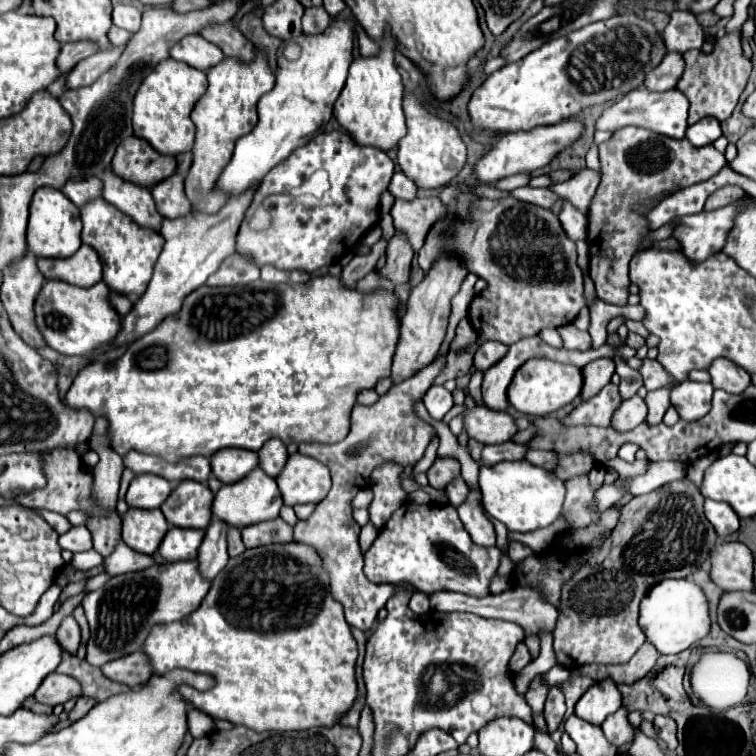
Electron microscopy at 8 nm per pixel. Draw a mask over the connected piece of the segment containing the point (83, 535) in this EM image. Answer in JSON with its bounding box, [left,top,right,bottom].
[58,526,92,552]

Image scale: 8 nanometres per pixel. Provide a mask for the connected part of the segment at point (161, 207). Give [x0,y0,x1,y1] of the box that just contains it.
[150,174,190,218]

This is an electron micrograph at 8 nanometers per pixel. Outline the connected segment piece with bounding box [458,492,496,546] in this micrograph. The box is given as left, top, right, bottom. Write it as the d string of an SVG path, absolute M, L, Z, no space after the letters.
M470 492L468 500L458 508L458 516L464 524L464 528L468 530L470 538L478 544L478 546L494 546L496 544L496 532L492 522L482 514L480 508L480 496L476 492Z

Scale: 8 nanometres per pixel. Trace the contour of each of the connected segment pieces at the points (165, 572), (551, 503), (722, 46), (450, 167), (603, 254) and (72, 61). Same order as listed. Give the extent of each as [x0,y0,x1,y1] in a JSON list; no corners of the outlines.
[[82,560,210,666],[480,460,566,532],[676,32,752,124],[398,94,466,190],[588,126,726,306],[56,42,98,74]]

